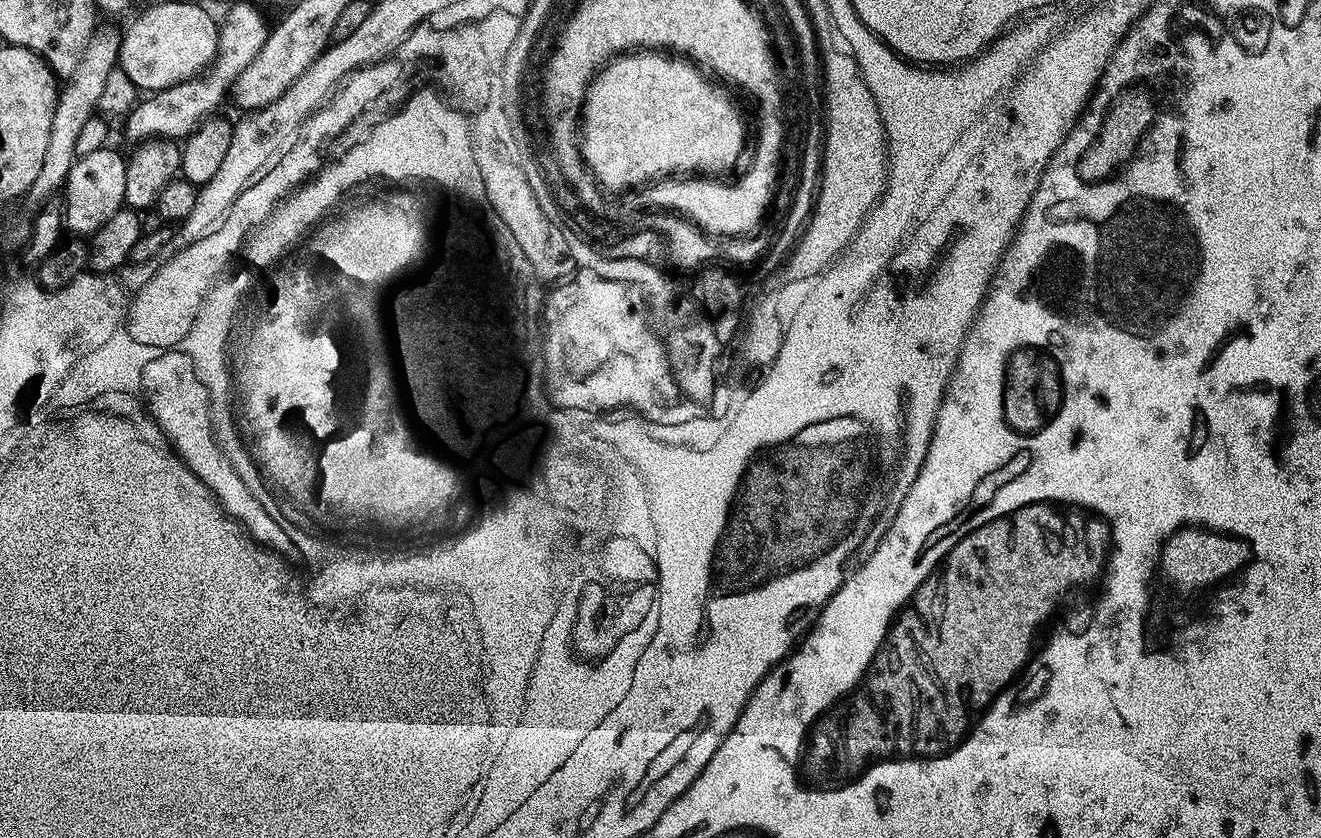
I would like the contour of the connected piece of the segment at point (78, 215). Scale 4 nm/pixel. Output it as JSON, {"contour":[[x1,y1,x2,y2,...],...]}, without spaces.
{"contour":[[105,146,94,150,94,154,77,156,68,172,68,179,62,185,64,205,64,226,70,233,77,232,80,238,91,237,102,225,114,218,120,208,125,207,127,159]]}

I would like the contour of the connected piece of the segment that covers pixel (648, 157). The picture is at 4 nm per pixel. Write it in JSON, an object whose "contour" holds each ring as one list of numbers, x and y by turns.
{"contour":[[634,52,624,54,610,63,607,63,599,74,589,84,585,93,582,112,582,151,584,161,589,171,592,171,597,180,607,191,618,190,617,192,643,185,651,180,656,180,673,174,688,174,690,170,700,170,702,174,709,174,714,168,722,168,730,164,741,152,745,151,744,145,744,122,739,108,734,104,731,96,722,88,706,80,689,61,672,60,658,52]]}

